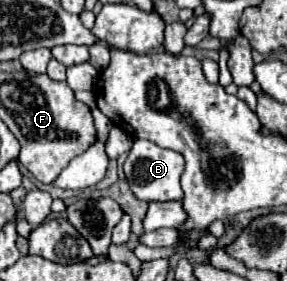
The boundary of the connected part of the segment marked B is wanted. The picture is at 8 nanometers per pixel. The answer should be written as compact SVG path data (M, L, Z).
M135 139L127 159L125 159L125 177L131 185L131 191L141 201L179 201L183 199L183 189L179 185L183 173L183 157L171 149L163 149L147 139Z

